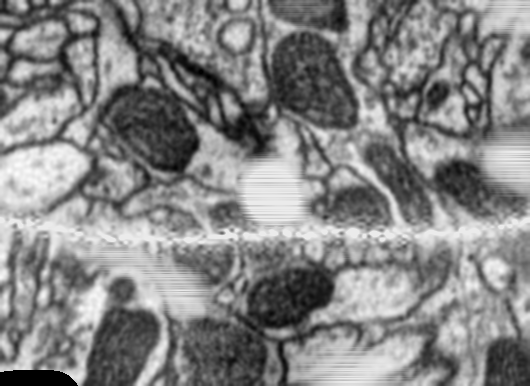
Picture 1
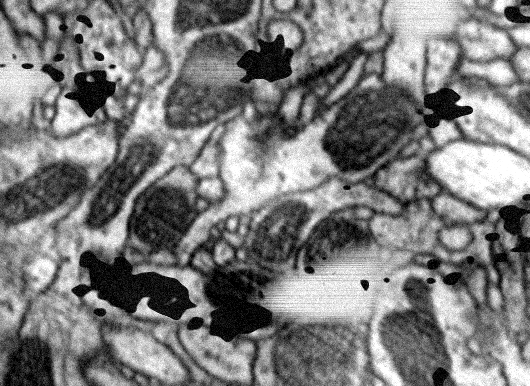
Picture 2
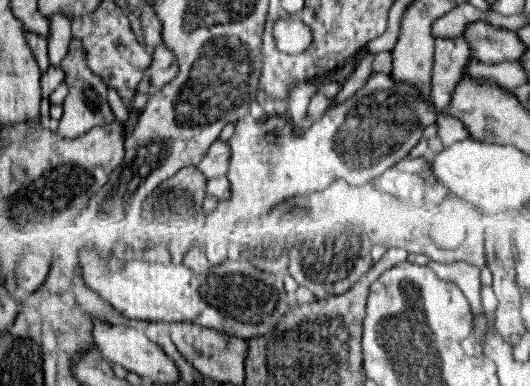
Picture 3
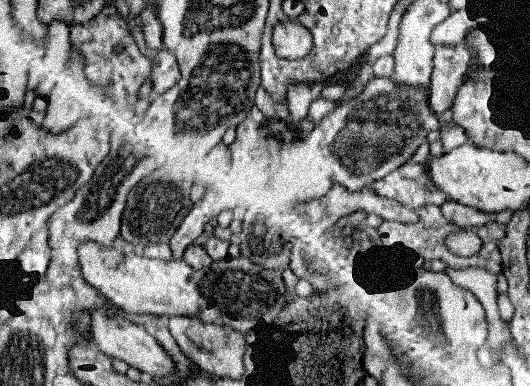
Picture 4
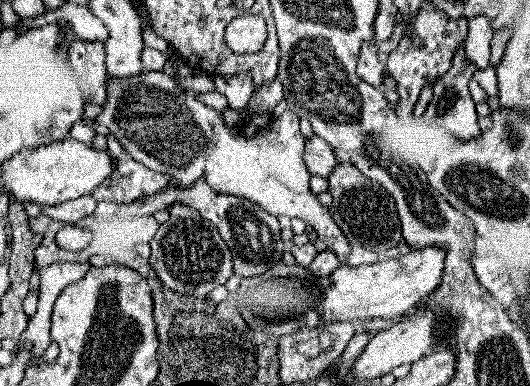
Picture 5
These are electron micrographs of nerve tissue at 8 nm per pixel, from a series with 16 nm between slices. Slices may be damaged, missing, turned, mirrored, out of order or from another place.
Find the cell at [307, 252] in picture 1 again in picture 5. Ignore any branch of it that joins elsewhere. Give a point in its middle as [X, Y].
[304, 255]

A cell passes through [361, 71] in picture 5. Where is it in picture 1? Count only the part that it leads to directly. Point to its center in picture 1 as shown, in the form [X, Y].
[370, 68]

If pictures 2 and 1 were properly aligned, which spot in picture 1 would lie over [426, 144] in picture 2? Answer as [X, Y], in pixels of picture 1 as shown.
[95, 144]

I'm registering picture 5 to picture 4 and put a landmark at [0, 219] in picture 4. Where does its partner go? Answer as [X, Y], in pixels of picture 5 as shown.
[521, 224]

